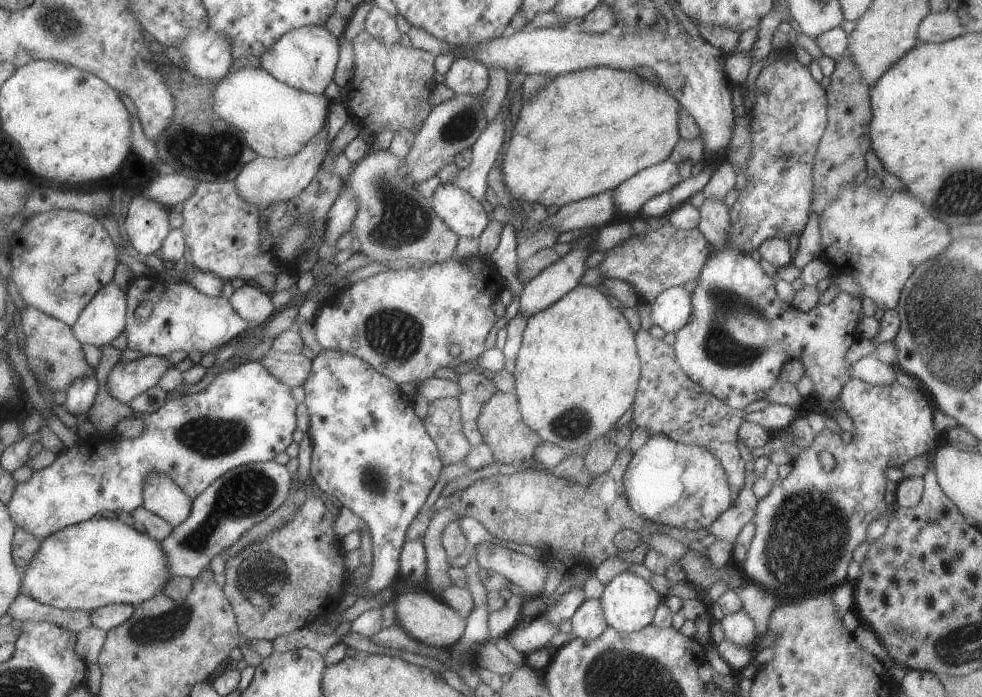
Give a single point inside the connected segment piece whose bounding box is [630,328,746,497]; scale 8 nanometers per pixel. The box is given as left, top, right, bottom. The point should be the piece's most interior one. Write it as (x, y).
(667, 402)

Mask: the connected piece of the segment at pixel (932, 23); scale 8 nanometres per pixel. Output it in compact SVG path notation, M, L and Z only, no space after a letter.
M953 10L929 13L919 23L917 36L919 42L942 43L966 33L963 23Z

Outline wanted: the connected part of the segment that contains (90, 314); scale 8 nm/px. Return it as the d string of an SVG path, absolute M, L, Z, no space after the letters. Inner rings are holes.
M111 280L98 288L70 327L73 336L81 344L92 344L98 348L110 344L119 336L125 321L126 290Z

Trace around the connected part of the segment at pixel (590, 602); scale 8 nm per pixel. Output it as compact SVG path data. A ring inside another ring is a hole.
M598 598L585 599L571 615L570 622L575 637L583 640L594 639L607 626Z

